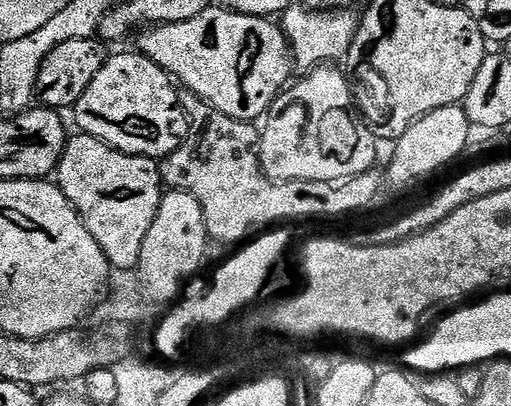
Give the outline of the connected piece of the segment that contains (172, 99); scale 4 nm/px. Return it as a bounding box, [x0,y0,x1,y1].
[74,51,190,162]

